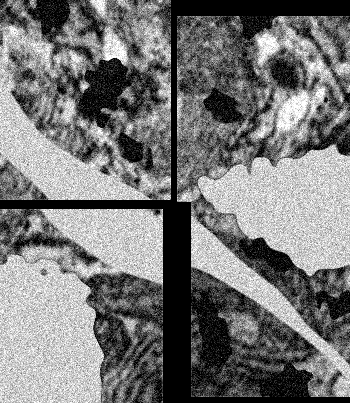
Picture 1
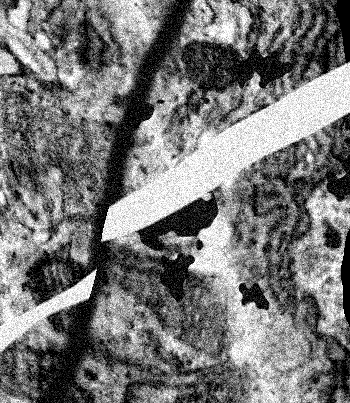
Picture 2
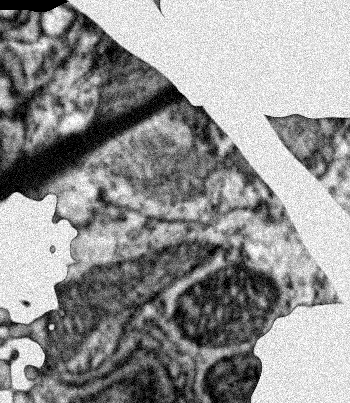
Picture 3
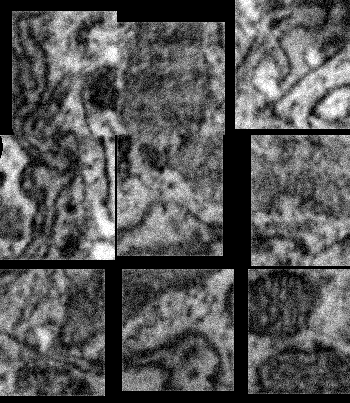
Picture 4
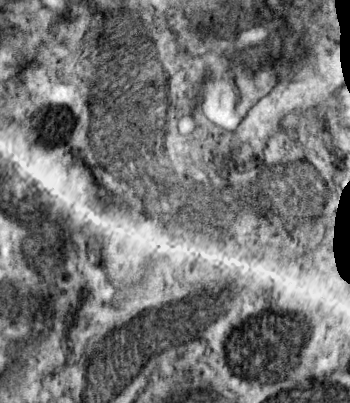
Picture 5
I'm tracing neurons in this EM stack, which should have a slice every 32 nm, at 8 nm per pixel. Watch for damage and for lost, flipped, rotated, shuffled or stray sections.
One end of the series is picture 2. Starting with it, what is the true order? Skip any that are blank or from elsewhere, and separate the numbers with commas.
2, 4, 5, 3, 1

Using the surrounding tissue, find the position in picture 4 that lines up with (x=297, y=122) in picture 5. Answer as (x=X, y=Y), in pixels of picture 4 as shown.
(x=341, y=102)

